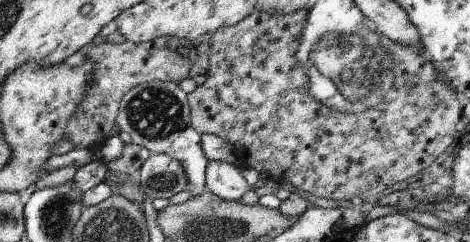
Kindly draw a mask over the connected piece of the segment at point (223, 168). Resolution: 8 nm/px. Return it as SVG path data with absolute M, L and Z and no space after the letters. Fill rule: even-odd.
M206 161L204 187L223 201L239 202L249 187L241 176L241 168L225 161Z

